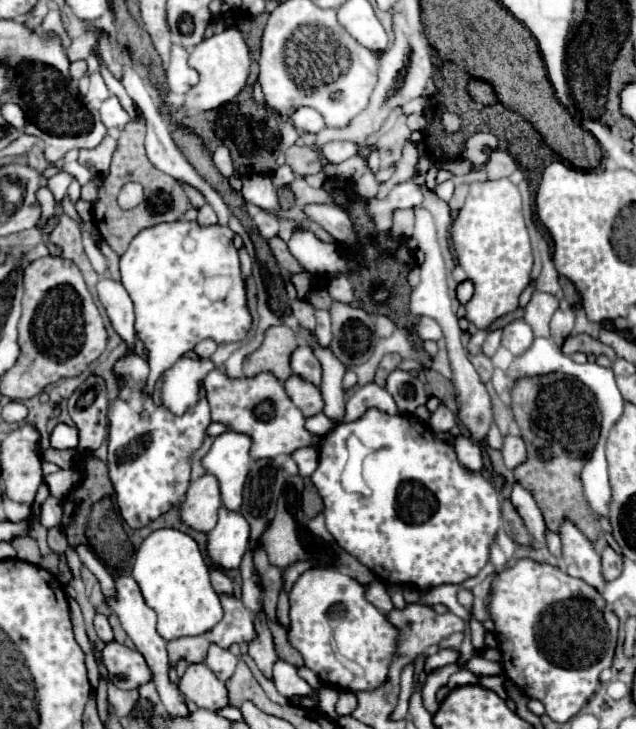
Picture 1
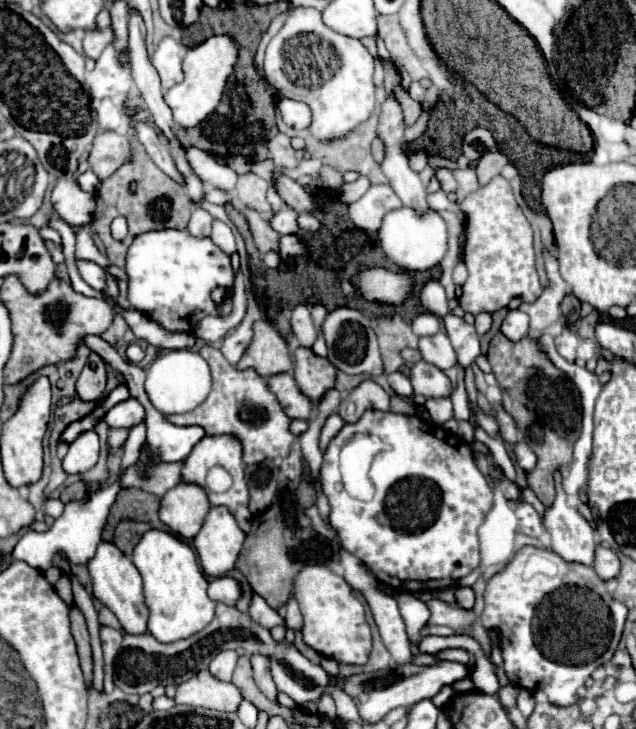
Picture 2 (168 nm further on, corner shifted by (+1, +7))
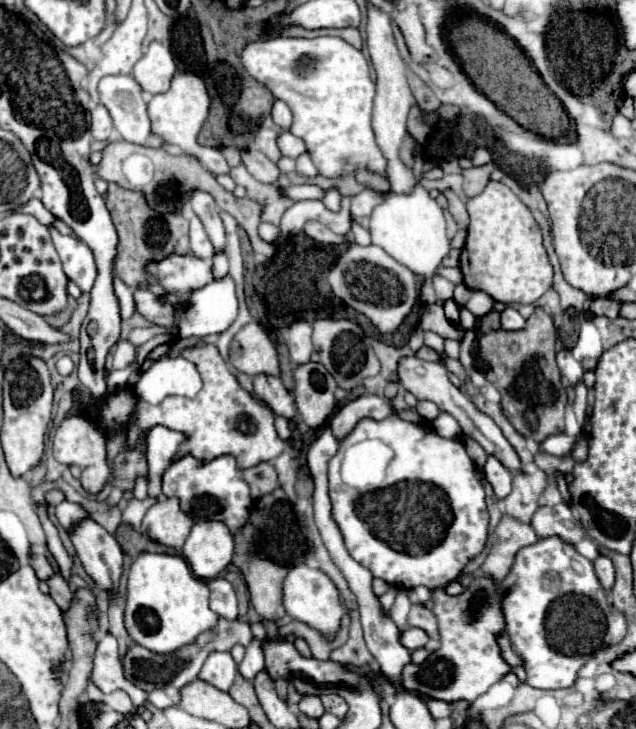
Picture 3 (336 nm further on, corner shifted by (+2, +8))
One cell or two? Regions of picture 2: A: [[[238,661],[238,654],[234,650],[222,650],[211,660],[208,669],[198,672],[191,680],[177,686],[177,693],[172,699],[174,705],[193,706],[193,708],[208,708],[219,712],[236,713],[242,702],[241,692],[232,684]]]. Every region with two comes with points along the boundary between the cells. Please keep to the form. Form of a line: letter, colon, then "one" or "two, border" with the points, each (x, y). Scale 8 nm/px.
A: two, border (208, 668), (218, 679), (231, 683)

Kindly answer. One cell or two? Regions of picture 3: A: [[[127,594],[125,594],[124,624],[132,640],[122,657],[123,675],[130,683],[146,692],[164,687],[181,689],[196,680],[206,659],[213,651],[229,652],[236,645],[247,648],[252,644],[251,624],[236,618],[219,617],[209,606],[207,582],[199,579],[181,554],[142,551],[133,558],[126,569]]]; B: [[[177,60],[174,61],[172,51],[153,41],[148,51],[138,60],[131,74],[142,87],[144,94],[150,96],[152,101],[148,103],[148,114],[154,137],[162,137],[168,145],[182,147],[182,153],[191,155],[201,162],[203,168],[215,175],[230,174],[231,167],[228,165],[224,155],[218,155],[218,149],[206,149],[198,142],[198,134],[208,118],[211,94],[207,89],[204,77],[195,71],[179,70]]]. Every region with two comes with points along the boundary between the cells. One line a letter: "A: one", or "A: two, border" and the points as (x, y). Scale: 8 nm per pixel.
A: two, border (219, 617), (213, 627), (201, 632), (192, 642), (174, 650), (154, 652), (132, 641)
B: two, border (179, 71), (171, 77), (170, 86), (167, 90), (149, 95)

